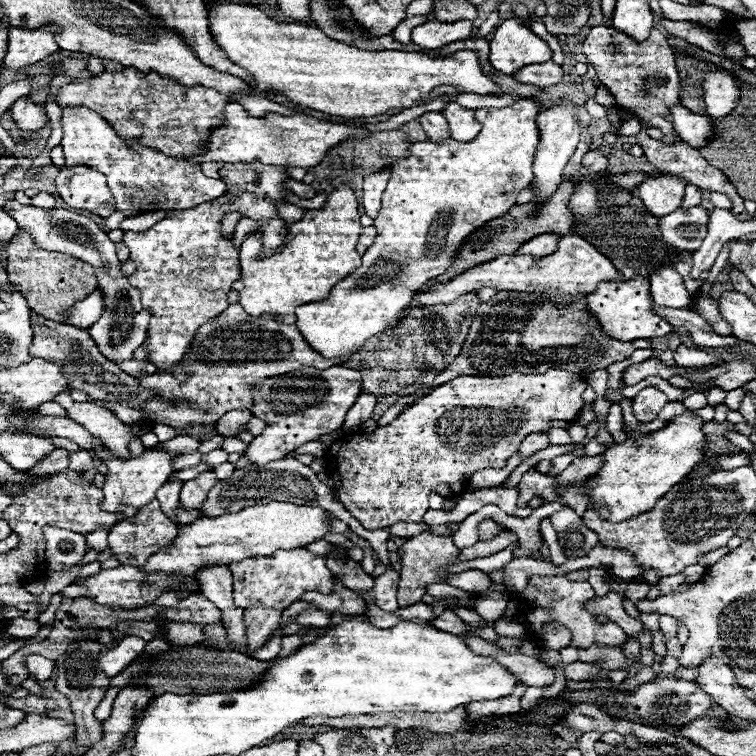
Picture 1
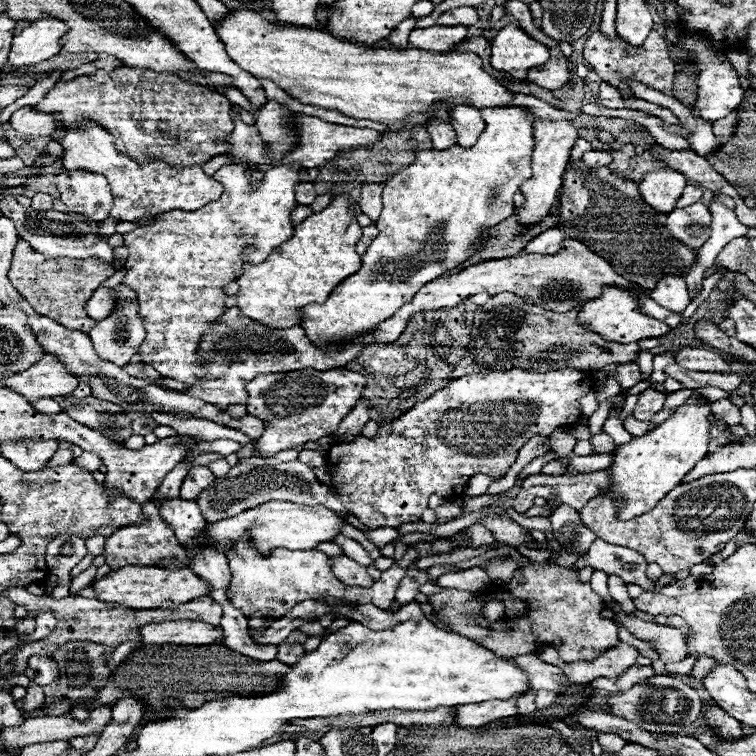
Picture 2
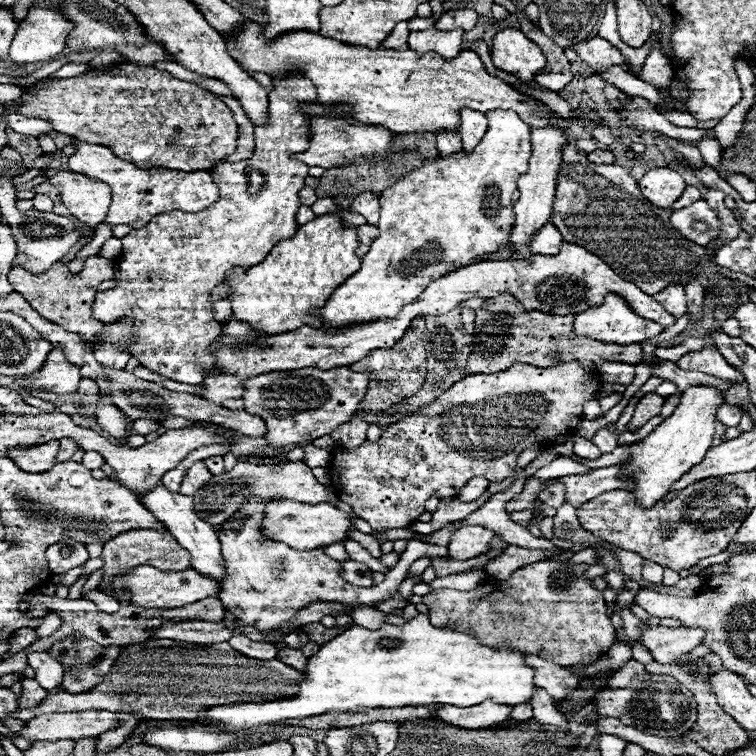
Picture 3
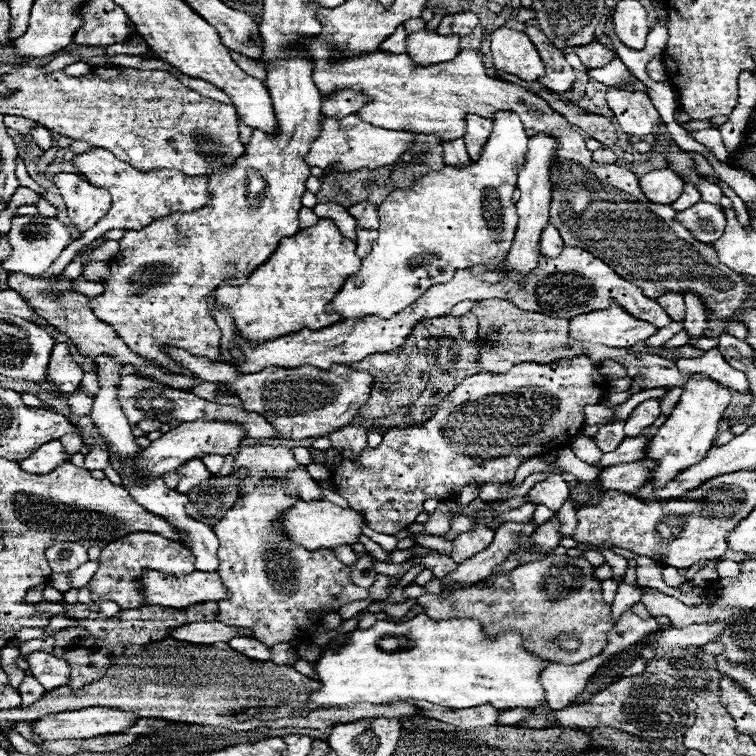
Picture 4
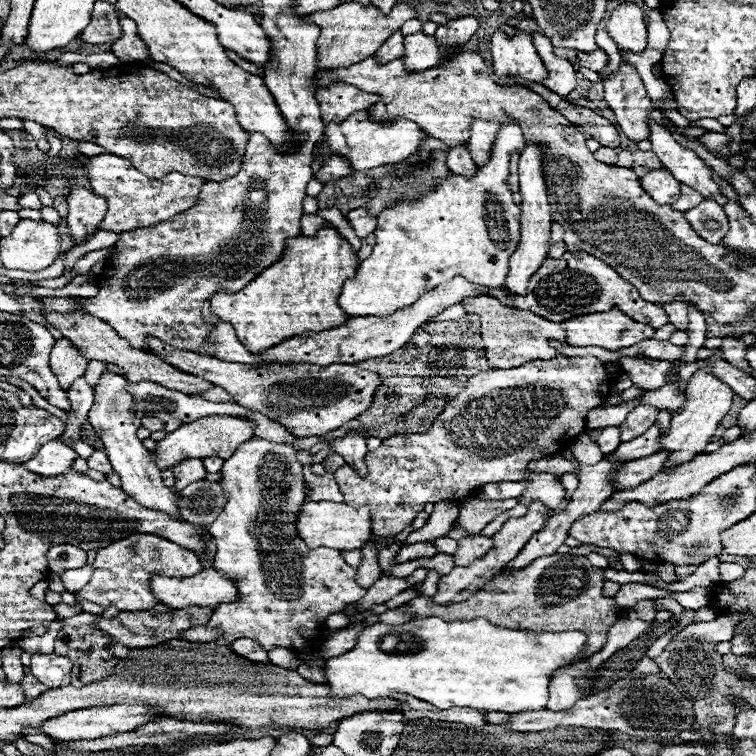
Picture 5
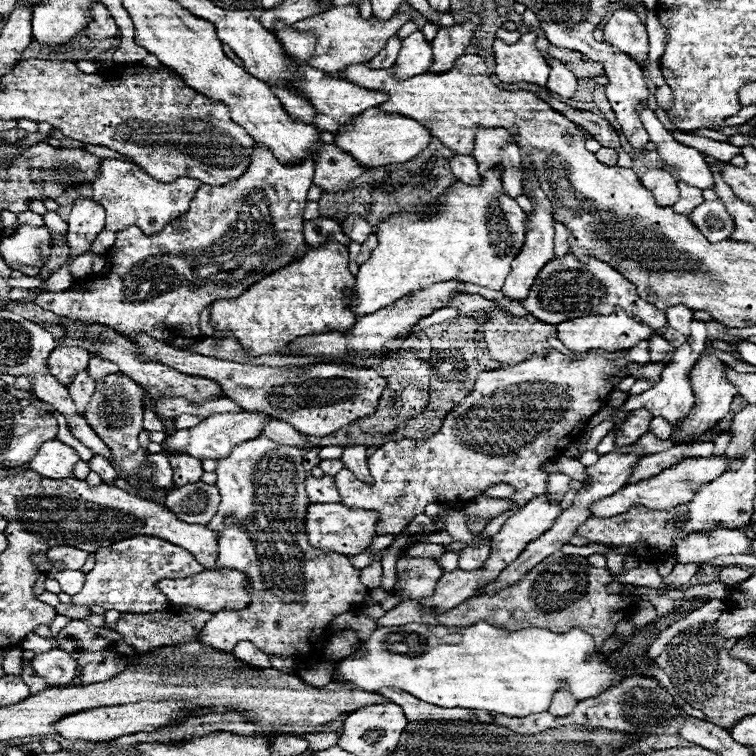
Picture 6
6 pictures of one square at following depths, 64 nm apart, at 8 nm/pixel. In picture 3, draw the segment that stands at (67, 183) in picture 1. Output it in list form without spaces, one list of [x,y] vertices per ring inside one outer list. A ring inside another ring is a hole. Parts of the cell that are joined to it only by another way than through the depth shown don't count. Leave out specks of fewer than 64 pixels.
[[[58,172],[50,178],[50,184],[54,184],[60,190],[60,198],[64,202],[64,206],[70,210],[70,214],[82,222],[84,226],[98,226],[104,218],[106,212],[110,208],[110,186],[102,184],[98,180],[90,180],[84,174],[76,174],[76,172]]]

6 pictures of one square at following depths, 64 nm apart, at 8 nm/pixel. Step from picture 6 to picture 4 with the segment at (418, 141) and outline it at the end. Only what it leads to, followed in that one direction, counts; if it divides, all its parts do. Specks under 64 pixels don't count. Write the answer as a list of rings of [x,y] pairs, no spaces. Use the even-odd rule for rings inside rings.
[[[350,114],[342,120],[326,118],[322,122],[320,136],[314,140],[312,150],[306,156],[306,162],[310,166],[320,166],[320,168],[328,168],[336,164],[338,170],[348,170],[348,172],[362,168],[380,168],[398,162],[398,158],[412,148],[414,140],[416,140],[416,132],[378,128],[360,120],[358,114]]]

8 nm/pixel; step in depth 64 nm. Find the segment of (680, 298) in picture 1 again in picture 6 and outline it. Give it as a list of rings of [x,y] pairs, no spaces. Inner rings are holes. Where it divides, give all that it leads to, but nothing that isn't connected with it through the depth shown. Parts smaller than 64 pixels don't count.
[[[686,306],[668,308],[666,316],[668,316],[668,324],[672,328],[682,332],[684,336],[690,336],[690,322],[692,322],[692,310],[690,308],[686,308]]]

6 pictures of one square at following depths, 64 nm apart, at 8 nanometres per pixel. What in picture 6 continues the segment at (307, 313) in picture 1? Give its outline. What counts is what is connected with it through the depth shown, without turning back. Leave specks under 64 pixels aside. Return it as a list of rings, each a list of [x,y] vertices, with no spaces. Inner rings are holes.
[[[500,168],[488,170],[482,180],[482,186],[466,186],[456,182],[450,192],[444,194],[442,204],[436,214],[420,216],[420,214],[398,214],[390,216],[378,224],[378,246],[372,252],[370,260],[360,266],[360,274],[356,276],[354,296],[358,296],[358,304],[352,308],[358,316],[372,314],[388,304],[394,304],[402,296],[408,296],[416,290],[428,288],[438,282],[460,280],[472,282],[478,286],[486,286],[490,290],[500,290],[504,286],[506,274],[510,272],[512,260],[520,254],[528,230],[528,216],[516,204],[514,198],[504,196],[500,192]]]

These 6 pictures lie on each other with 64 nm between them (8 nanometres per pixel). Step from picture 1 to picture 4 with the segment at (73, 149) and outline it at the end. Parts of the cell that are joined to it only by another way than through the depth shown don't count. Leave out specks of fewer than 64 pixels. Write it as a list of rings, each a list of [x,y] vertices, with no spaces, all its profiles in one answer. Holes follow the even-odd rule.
[[[96,148],[92,152],[86,152],[86,154],[78,154],[74,158],[74,166],[86,176],[86,180],[98,188],[106,188],[112,196],[112,208],[108,210],[108,214],[98,220],[98,224],[94,224],[94,228],[86,230],[78,240],[74,240],[56,260],[54,264],[48,268],[46,274],[40,274],[40,278],[50,278],[50,276],[56,276],[56,274],[62,274],[64,268],[68,266],[68,262],[76,256],[76,252],[94,242],[96,238],[100,238],[104,232],[108,230],[140,230],[142,226],[158,220],[158,218],[164,218],[164,216],[170,216],[172,212],[190,212],[190,210],[198,210],[202,208],[210,196],[206,192],[206,184],[208,184],[208,178],[206,176],[186,176],[178,170],[160,170],[160,172],[152,172],[152,174],[144,174],[144,172],[138,172],[136,168],[132,168],[128,162],[122,162],[118,160],[114,154],[110,154],[108,150],[104,148]]]

